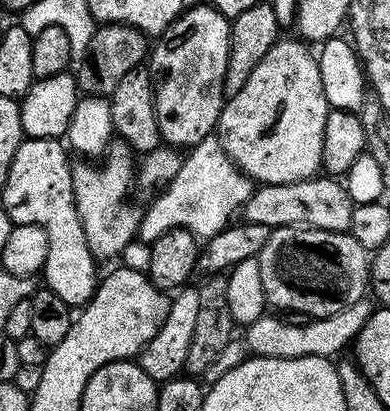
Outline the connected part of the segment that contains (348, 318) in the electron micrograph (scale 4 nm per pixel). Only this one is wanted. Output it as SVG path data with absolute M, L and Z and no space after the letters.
M366 297L360 298L355 304L351 304L347 309L333 313L331 316L314 318L306 325L292 325L285 322L284 317L269 318L262 316L248 323L244 327L243 341L250 355L258 359L267 358L302 358L303 356L315 356L322 360L333 360L344 347L345 349L352 343L358 332L362 330L363 324L367 322L374 312L374 305Z

